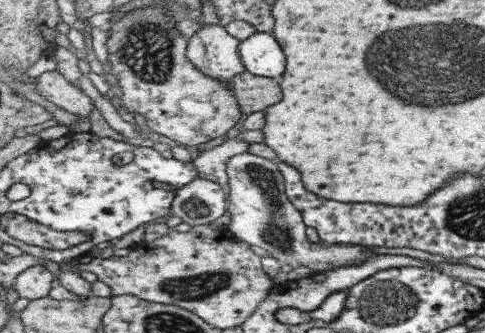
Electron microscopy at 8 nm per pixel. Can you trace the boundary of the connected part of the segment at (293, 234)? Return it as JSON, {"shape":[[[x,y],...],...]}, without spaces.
{"shape":[[[242,153],[240,155],[235,155],[228,163],[226,163],[226,167],[223,169],[224,172],[228,173],[228,179],[230,179],[230,196],[227,194],[228,201],[228,212],[230,213],[230,224],[228,226],[228,233],[232,233],[237,237],[238,240],[248,243],[252,246],[257,246],[262,248],[266,252],[268,252],[272,258],[278,259],[282,264],[288,264],[289,266],[295,267],[308,267],[312,269],[312,273],[322,273],[324,271],[330,271],[332,269],[340,269],[341,267],[348,267],[354,265],[362,265],[364,262],[368,262],[368,260],[372,260],[372,257],[377,257],[370,255],[370,251],[366,251],[364,247],[360,247],[360,245],[354,244],[334,244],[334,245],[324,245],[324,243],[312,243],[308,237],[306,237],[306,228],[307,225],[304,222],[304,217],[302,211],[296,208],[296,205],[292,204],[292,201],[288,199],[288,183],[284,180],[284,174],[282,172],[282,168],[279,167],[278,161],[276,160],[268,160],[264,157],[260,157],[258,155],[253,155],[252,153]]]}

